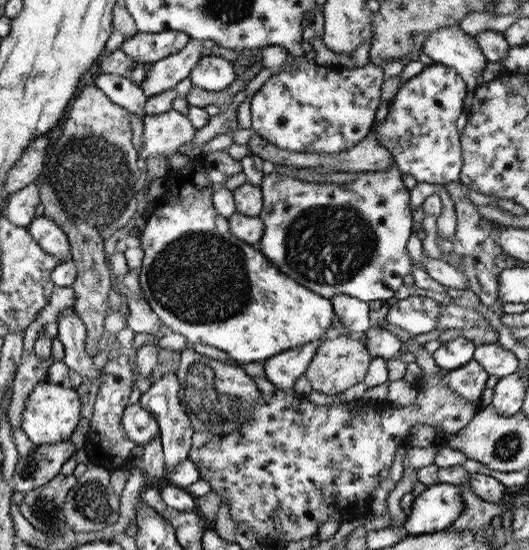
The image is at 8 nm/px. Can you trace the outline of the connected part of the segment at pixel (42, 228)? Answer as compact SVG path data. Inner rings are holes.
M44 215L34 216L26 228L44 253L58 257L60 262L71 259L70 244L64 232L56 225L55 220L48 219Z

